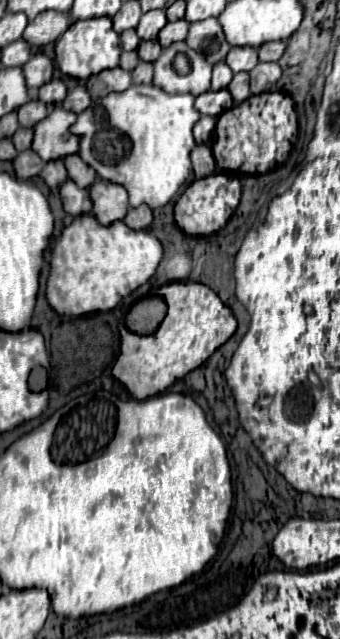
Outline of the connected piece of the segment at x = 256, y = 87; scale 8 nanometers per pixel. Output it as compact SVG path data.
M260 62L254 70L250 70L250 90L252 94L262 94L266 90L274 90L280 80L280 66L276 62Z

